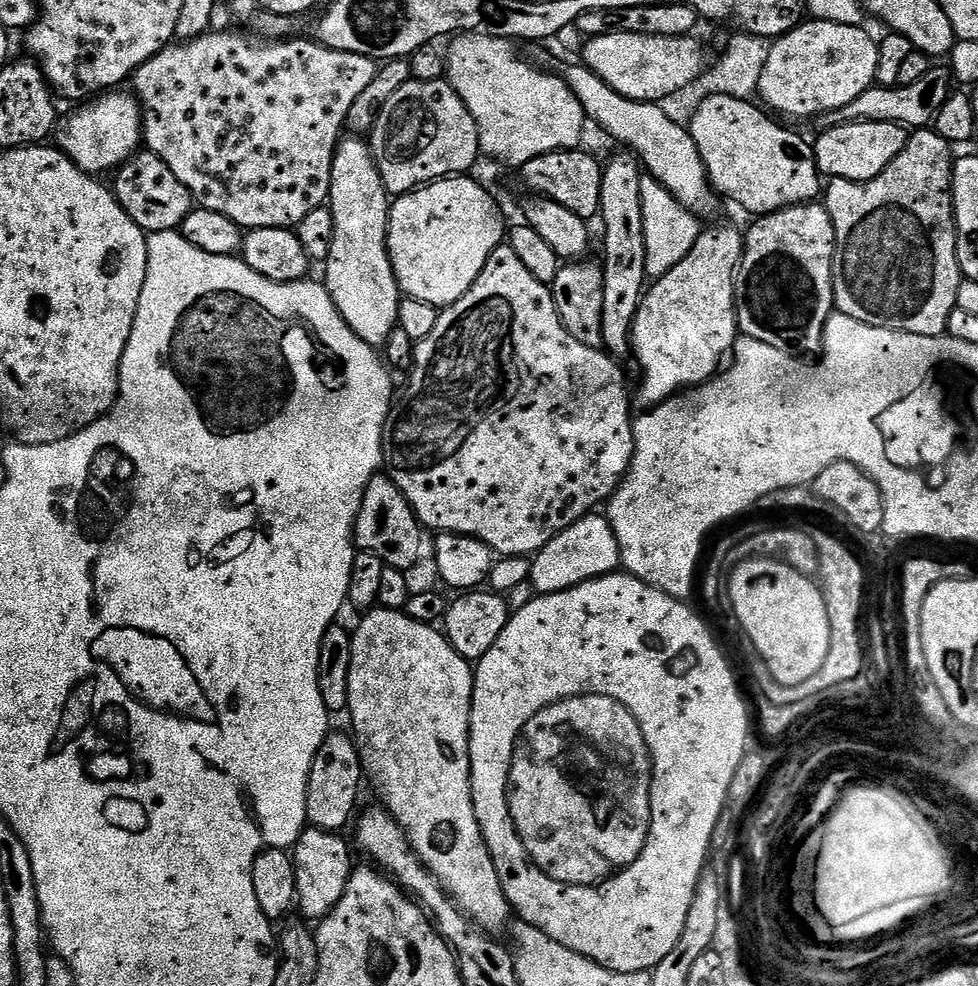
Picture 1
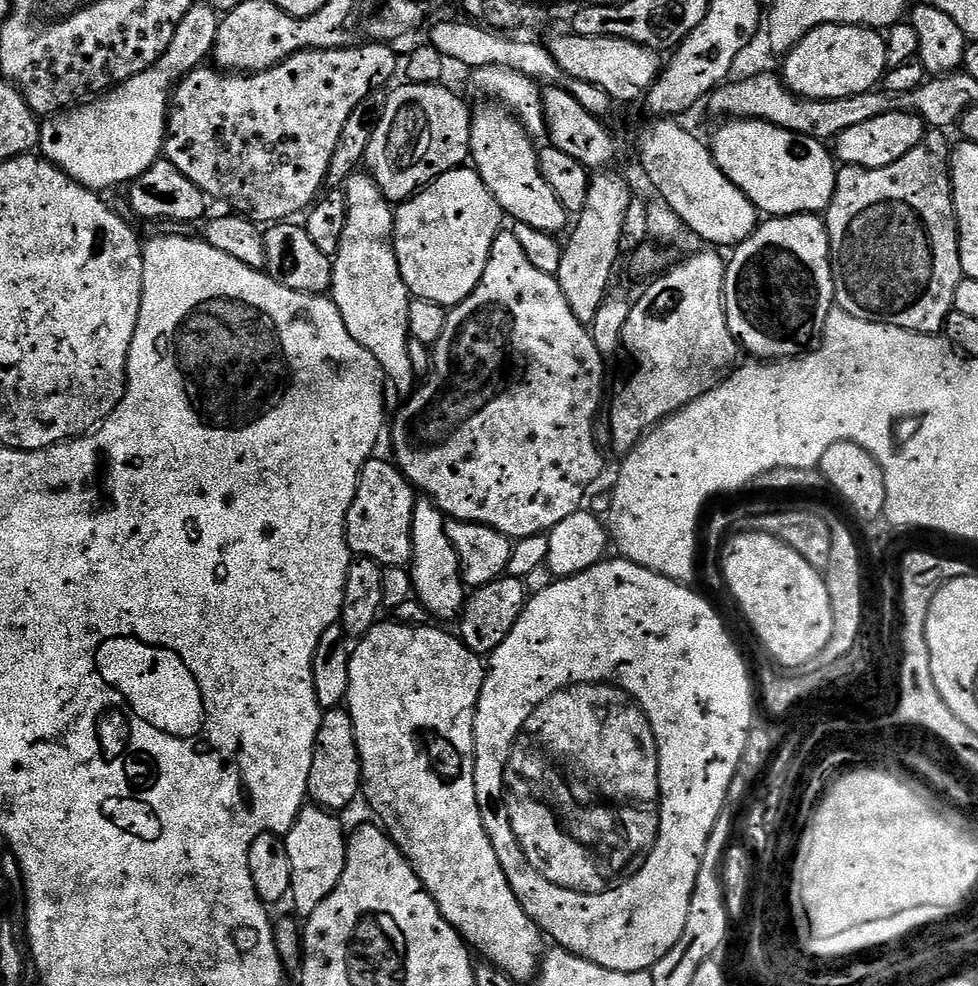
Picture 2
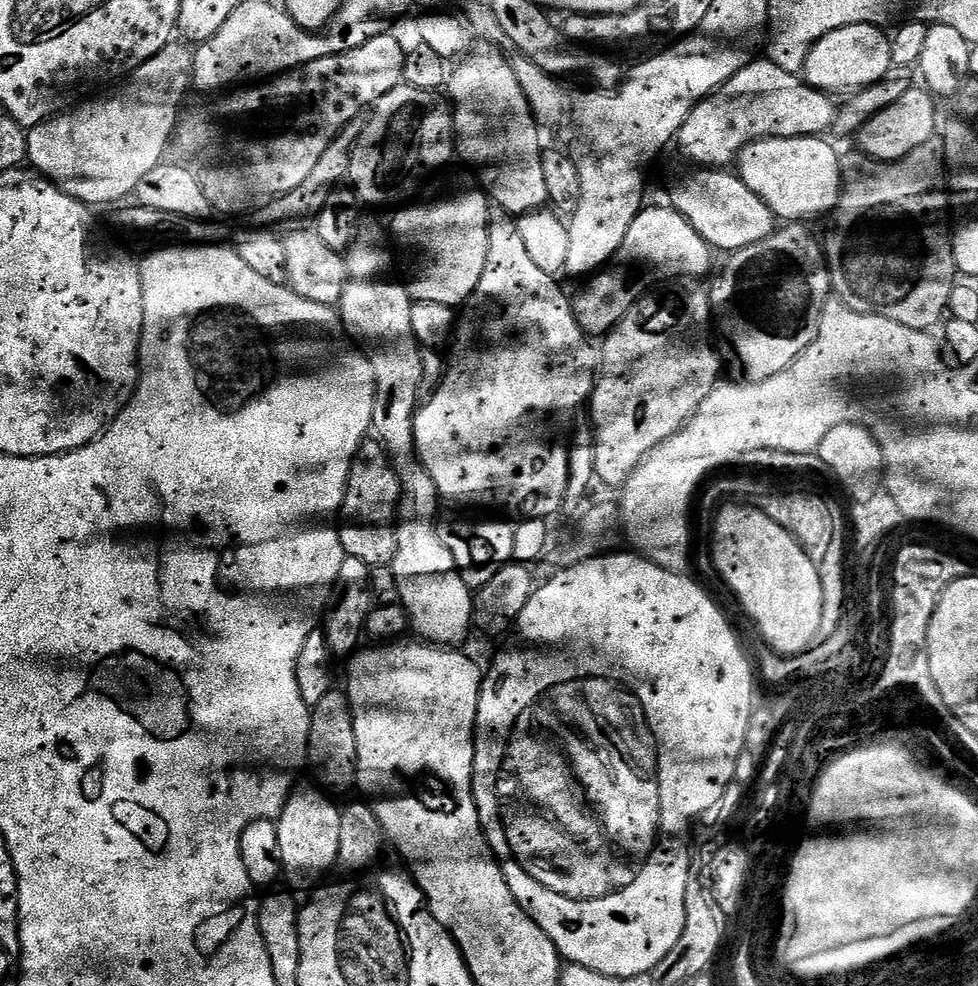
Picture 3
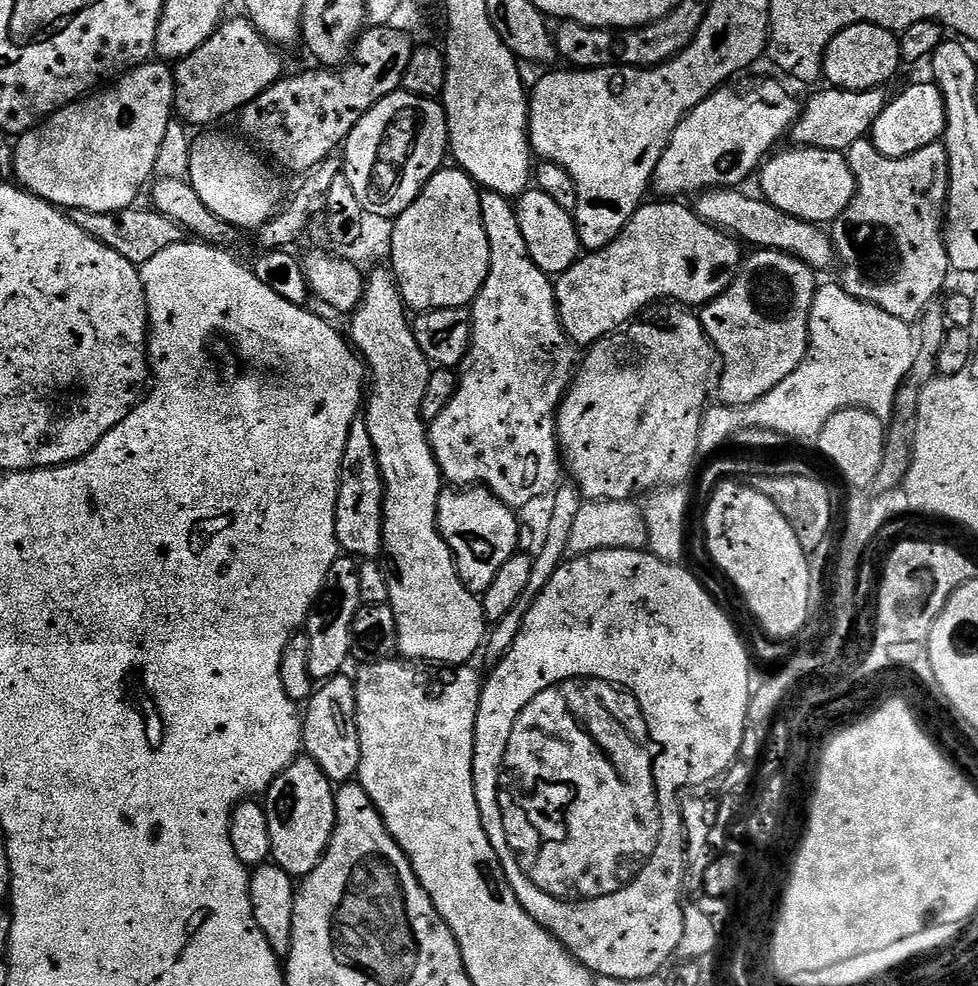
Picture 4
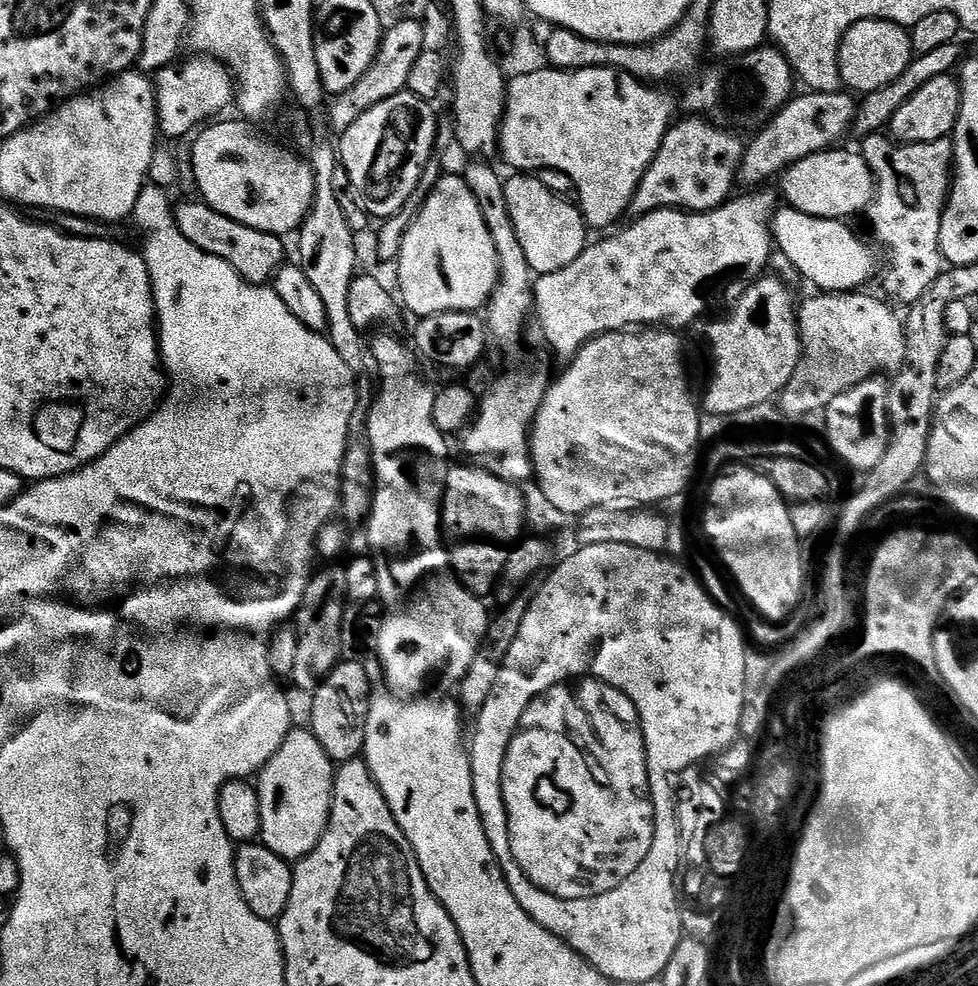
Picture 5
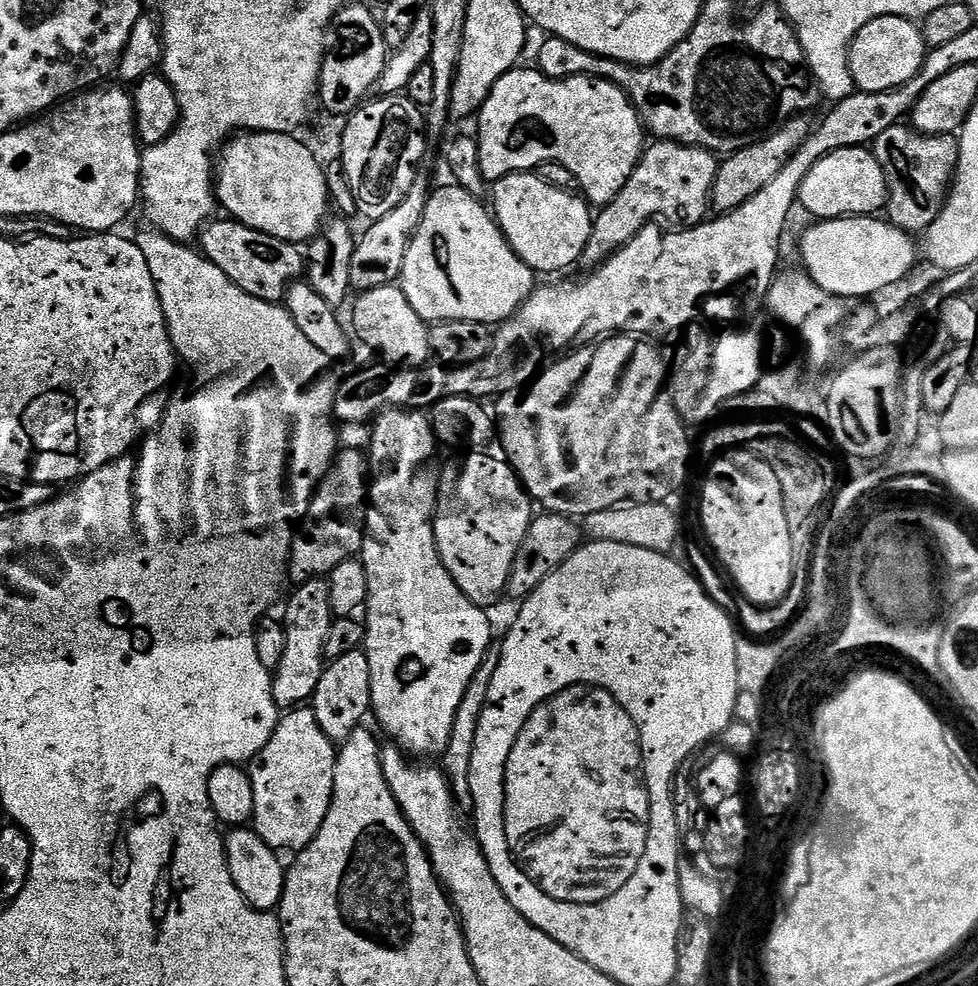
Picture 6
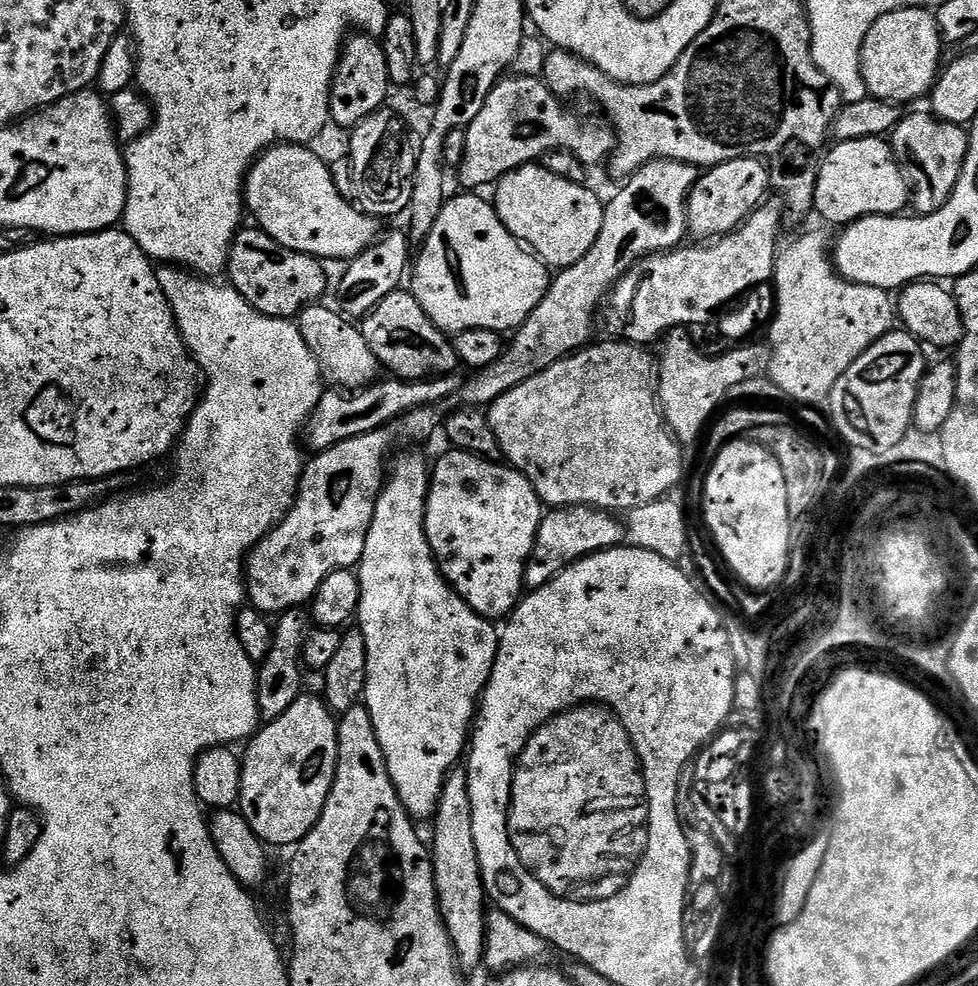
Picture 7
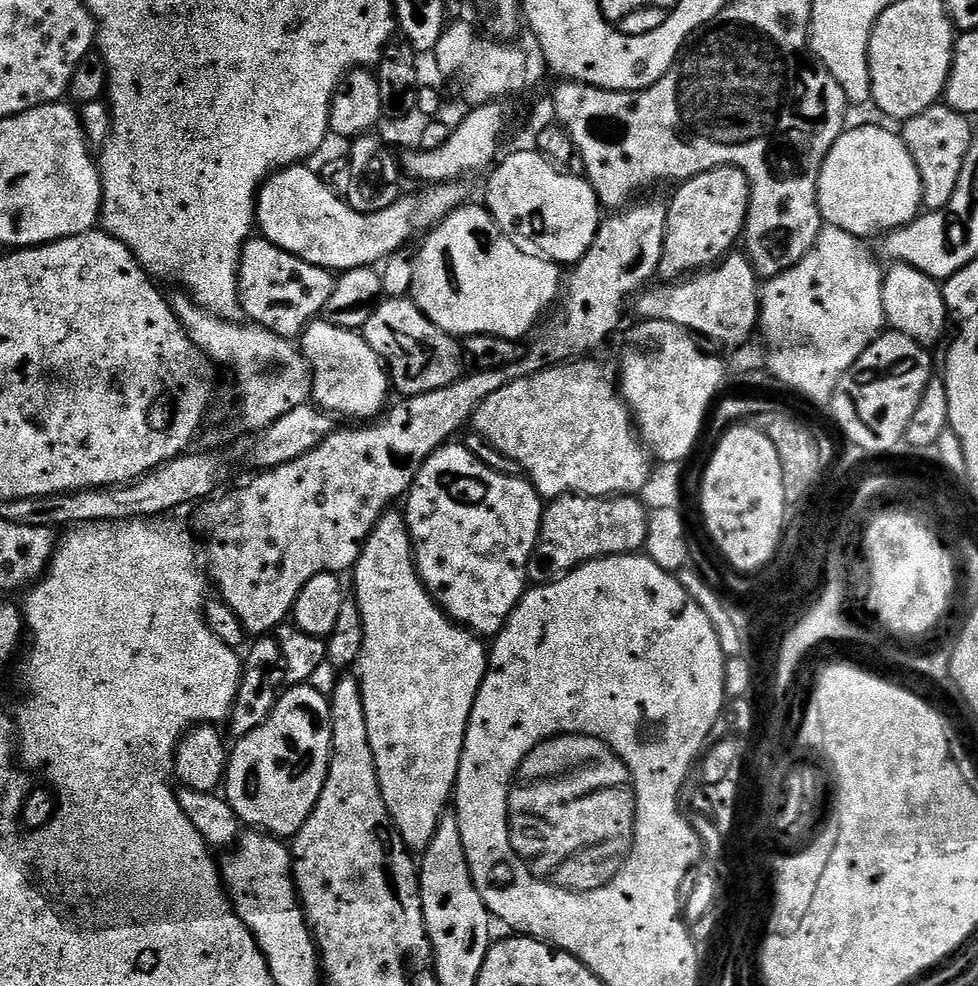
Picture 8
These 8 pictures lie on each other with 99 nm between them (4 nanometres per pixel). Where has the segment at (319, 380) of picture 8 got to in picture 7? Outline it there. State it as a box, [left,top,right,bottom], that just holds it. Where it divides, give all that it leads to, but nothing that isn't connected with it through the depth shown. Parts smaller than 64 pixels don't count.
[298,302,382,389]

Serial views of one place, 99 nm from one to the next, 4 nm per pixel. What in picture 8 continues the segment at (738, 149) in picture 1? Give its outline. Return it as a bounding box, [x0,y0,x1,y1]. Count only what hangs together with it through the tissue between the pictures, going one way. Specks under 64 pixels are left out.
[819,124,924,238]

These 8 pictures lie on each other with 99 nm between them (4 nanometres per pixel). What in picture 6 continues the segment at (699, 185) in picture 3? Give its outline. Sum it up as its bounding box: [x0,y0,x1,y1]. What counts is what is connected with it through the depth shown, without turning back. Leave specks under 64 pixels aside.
[800,215,918,298]

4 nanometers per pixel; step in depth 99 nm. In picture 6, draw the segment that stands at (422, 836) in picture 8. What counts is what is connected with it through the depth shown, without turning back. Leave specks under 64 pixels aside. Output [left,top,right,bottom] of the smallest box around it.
[360,408,494,757]

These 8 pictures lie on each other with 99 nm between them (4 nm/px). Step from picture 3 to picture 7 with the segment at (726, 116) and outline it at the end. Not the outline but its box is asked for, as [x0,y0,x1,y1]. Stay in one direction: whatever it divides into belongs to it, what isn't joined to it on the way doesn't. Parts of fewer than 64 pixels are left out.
[458,160,698,406]

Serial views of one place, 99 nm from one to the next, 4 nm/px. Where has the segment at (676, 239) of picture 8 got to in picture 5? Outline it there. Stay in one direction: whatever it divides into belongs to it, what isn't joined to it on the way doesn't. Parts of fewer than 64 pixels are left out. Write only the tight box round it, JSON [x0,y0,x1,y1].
[739,90,858,184]

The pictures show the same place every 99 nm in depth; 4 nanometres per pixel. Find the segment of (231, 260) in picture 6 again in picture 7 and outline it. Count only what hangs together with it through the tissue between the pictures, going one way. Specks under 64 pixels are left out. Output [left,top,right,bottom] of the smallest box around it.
[226,227,328,320]

